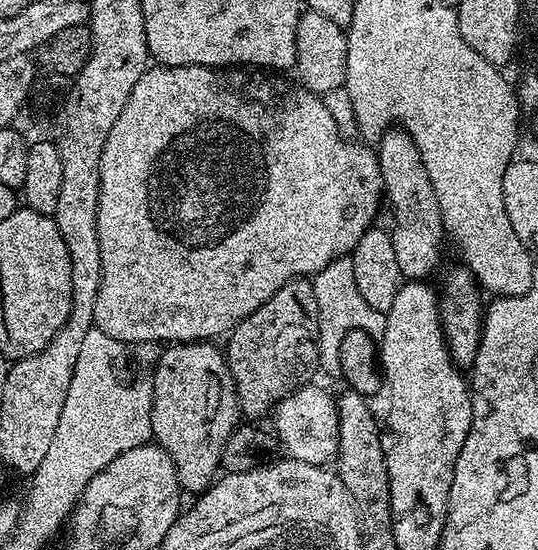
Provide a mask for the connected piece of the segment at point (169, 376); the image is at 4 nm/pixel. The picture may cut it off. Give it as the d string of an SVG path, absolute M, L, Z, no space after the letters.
M213 341L176 342L165 347L166 350L158 358L152 373L154 387L154 423L152 424L153 441L168 456L172 456L172 464L176 468L178 485L183 491L197 496L203 490L210 489L222 465L224 444L231 441L232 435L240 422L238 397L230 369L226 363L226 355L218 350Z

